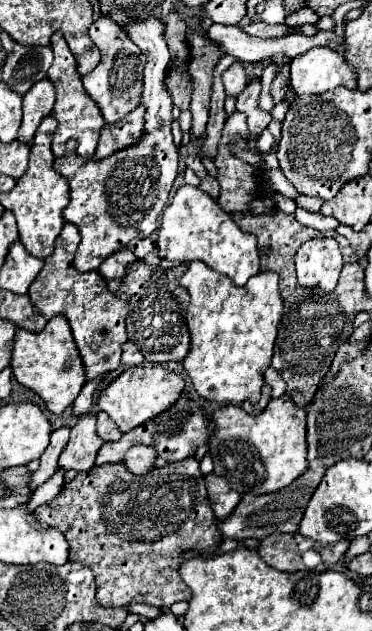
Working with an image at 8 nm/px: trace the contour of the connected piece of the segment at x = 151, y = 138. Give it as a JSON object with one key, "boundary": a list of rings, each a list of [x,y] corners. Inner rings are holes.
{"boundary":[[[148,18],[148,22],[140,22],[140,26],[128,26],[126,34],[130,40],[142,50],[146,56],[146,68],[144,68],[144,94],[142,94],[142,104],[146,106],[146,130],[144,138],[122,152],[116,152],[104,160],[84,160],[76,154],[76,142],[66,144],[66,152],[62,158],[56,158],[54,170],[62,174],[68,184],[70,184],[70,204],[64,210],[64,220],[72,222],[80,230],[80,244],[76,250],[74,266],[80,272],[90,272],[98,270],[98,266],[112,256],[114,252],[122,250],[128,246],[130,240],[134,238],[148,238],[156,228],[158,228],[158,218],[162,210],[170,202],[170,190],[172,184],[178,176],[178,148],[172,142],[172,132],[170,132],[170,122],[172,122],[172,98],[168,90],[164,90],[164,78],[166,78],[166,66],[170,62],[170,50],[164,42],[164,24],[156,22],[156,18]]]}

